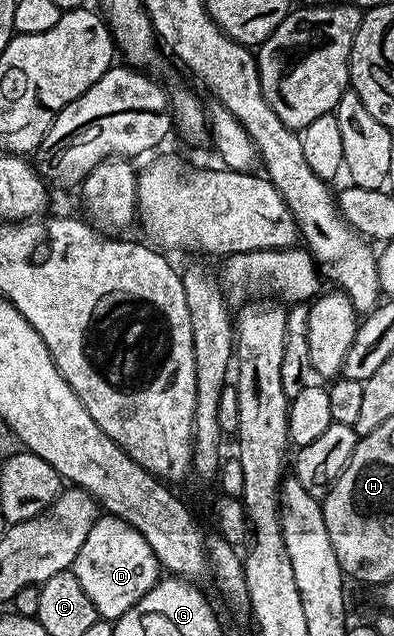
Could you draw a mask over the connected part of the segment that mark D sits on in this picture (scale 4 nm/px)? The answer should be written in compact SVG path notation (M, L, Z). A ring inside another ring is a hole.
M113 516L95 518L84 544L80 544L80 552L76 552L72 569L102 620L124 616L160 581L160 567L148 540L123 518Z

